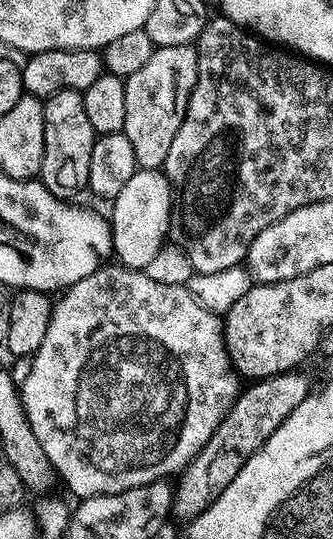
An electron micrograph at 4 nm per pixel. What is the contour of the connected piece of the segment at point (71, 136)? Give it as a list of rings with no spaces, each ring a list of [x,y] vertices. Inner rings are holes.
[[[62,91],[50,95],[43,105],[45,117],[45,157],[41,161],[38,178],[45,189],[53,193],[55,199],[74,200],[74,195],[88,190],[89,160],[93,157],[96,133],[89,125],[85,114],[85,101],[81,91]]]

